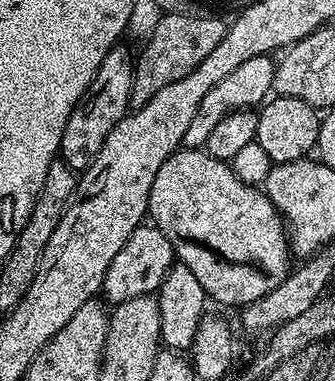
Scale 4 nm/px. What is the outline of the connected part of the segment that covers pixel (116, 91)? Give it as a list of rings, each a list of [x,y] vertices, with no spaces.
[[[125,45],[113,47],[100,61],[100,69],[96,69],[96,77],[88,85],[88,89],[80,97],[76,109],[68,117],[68,125],[64,125],[64,137],[58,150],[61,162],[67,163],[75,173],[85,172],[92,165],[96,153],[100,153],[100,145],[104,145],[104,137],[112,133],[112,129],[131,110],[130,94],[134,84],[135,56]]]

